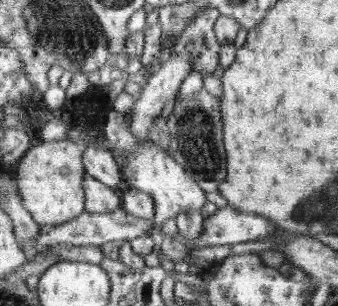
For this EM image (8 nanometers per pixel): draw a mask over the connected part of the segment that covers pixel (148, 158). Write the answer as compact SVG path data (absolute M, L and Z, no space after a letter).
M112 115L107 122L107 136L109 137L109 146L117 151L129 151L131 153L127 162L121 168L124 179L126 179L133 189L144 191L150 195L155 202L154 223L156 229L152 229L152 239L154 239L154 251L144 255L146 267L161 267L159 263L159 251L162 247L164 236L160 229L163 223L168 219L175 221L188 213L188 211L200 211L206 205L206 192L204 188L184 169L184 166L176 161L176 158L167 152L156 142L150 142L145 146L139 146L139 139L130 129L121 125L118 117Z

